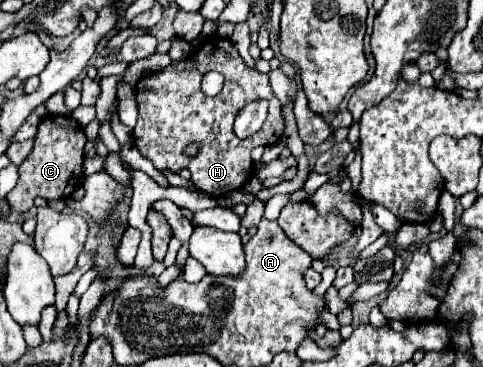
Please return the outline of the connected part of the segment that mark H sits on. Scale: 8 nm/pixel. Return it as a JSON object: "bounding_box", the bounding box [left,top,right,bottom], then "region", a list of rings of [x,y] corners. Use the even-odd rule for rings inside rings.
{"bounding_box":[133,35,283,197],"region":[[[211,35],[199,43],[191,57],[167,65],[161,71],[145,75],[135,85],[139,119],[133,129],[133,141],[139,153],[159,169],[159,171],[179,171],[189,167],[191,173],[197,177],[193,183],[199,191],[209,193],[213,197],[225,197],[227,193],[239,189],[251,179],[253,161],[251,151],[259,145],[273,145],[281,139],[283,133],[283,117],[281,117],[281,103],[271,93],[269,77],[245,65],[241,55],[237,53],[235,45],[229,39]],[[219,71],[225,77],[223,91],[215,97],[207,97],[199,83],[205,73]],[[267,99],[269,101],[269,115],[265,125],[247,139],[237,139],[233,135],[233,119],[235,113],[249,101]],[[203,117],[203,119],[201,119]],[[189,143],[197,143],[199,151],[197,157],[185,155],[185,147]],[[195,163],[195,167],[193,167]]]}

